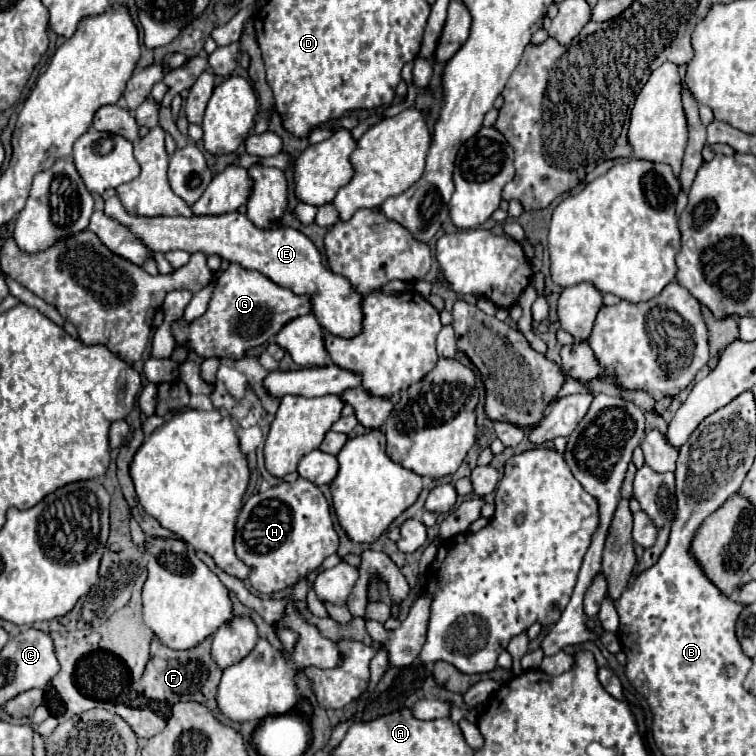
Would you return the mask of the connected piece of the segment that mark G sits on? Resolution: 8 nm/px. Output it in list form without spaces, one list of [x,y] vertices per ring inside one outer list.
[[[232,263],[220,277],[212,299],[208,303],[208,311],[186,325],[178,321],[174,325],[174,337],[178,345],[186,345],[202,357],[234,357],[240,359],[252,347],[274,339],[284,323],[298,315],[312,313],[310,295],[296,295],[290,289],[284,289],[272,283],[258,271],[246,271],[240,265]]]

